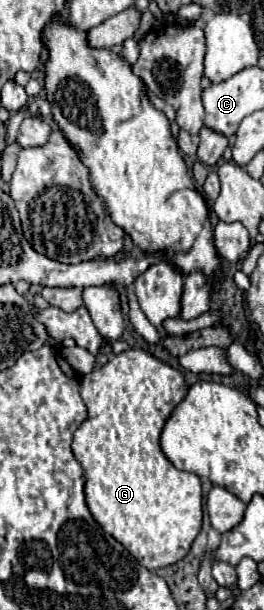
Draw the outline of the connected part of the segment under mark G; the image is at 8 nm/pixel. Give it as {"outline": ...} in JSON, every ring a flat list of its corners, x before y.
{"outline":[[127,350,103,368,95,368,81,378,81,398,89,410,89,418,77,428,73,436,73,454,85,468,85,498,93,518,99,526,121,542,133,558,147,570,171,566,187,556,195,536,201,530,203,492,197,474,177,470,163,454,159,438,163,426,177,404,183,402,187,386,183,374,143,350]]}

